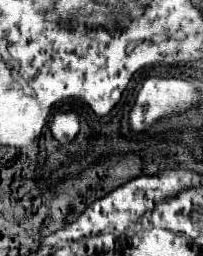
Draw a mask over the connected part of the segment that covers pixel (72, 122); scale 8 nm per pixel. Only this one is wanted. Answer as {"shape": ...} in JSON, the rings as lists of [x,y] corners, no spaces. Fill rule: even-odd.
{"shape":[[[73,110],[56,113],[50,125],[50,131],[60,144],[66,144],[66,142],[74,140],[78,136],[78,132],[80,132],[78,114]]]}

